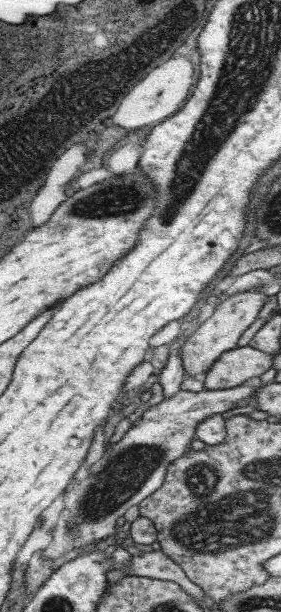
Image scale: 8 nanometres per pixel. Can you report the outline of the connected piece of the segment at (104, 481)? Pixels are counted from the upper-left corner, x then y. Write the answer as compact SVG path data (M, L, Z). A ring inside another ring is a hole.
M256 380L249 384L242 384L222 390L206 390L192 393L186 390L178 389L172 396L163 398L158 404L148 408L142 416L134 421L134 424L122 434L120 440L114 445L105 445L103 454L96 460L93 465L86 468L86 478L74 480L72 488L63 496L64 507L59 512L57 523L53 527L53 539L43 552L45 558L60 558L68 552L86 544L92 544L94 540L100 540L114 533L115 522L120 518L124 511L141 500L148 498L164 480L166 467L169 462L182 456L183 452L190 451L189 443L195 439L194 429L197 424L208 418L222 414L238 405L244 404L257 391L262 384Z

